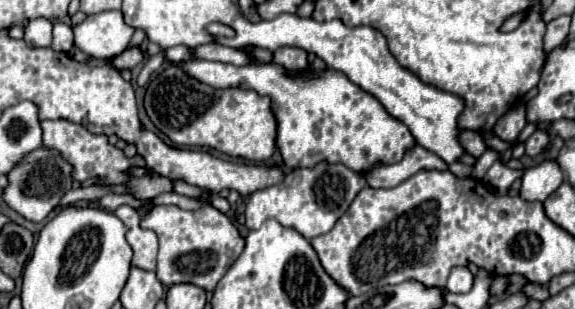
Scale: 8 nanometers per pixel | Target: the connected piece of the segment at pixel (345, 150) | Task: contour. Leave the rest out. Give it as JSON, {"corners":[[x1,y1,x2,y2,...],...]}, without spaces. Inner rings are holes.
{"corners":[[198,58,170,64,182,68,194,80,200,80,202,84,208,84,216,90,242,88,254,90,262,96,270,96,272,110,278,120,276,142,288,170,312,168,318,162,340,162,346,168,364,174,376,162,400,162,404,152,416,144,416,140,412,138,408,128,400,124,400,120,388,116,384,106,374,96,370,96,362,88,356,88,356,84,352,84,342,72,336,70,292,76,284,66,276,64,234,66]]}

